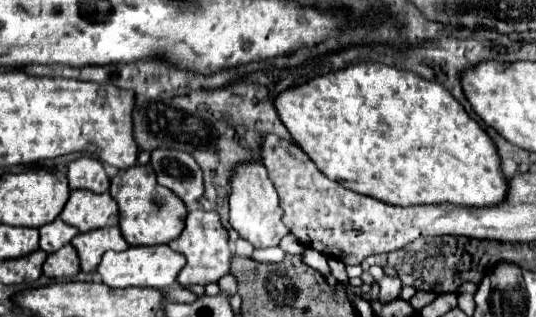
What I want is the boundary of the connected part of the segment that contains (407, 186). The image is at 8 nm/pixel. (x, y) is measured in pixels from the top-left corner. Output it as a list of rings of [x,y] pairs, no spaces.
[[[358,64],[358,66],[350,66],[342,72],[334,72],[334,74],[326,74],[320,78],[314,78],[310,82],[306,82],[304,86],[298,88],[290,88],[286,92],[282,92],[276,98],[276,108],[280,114],[280,120],[286,124],[286,128],[292,134],[292,140],[314,160],[314,164],[334,182],[342,184],[344,188],[364,194],[364,196],[372,196],[380,202],[386,204],[394,204],[394,206],[438,206],[438,204],[456,204],[456,206],[494,206],[506,200],[508,194],[508,182],[502,174],[502,166],[500,166],[500,154],[496,150],[494,140],[484,132],[484,128],[468,116],[468,112],[462,108],[462,104],[452,98],[452,94],[434,82],[428,82],[420,76],[416,76],[414,72],[404,72],[404,70],[396,70],[392,66],[384,66],[384,64]]]

